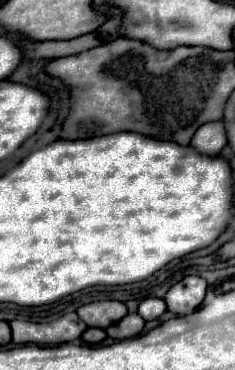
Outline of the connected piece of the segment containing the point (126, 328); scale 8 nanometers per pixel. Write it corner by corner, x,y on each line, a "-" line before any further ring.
132,313
132,315
126,315
122,321
110,325
106,329
106,333
112,339
128,339
128,337
140,335
142,327
144,327
144,319
140,315
136,315
136,313

